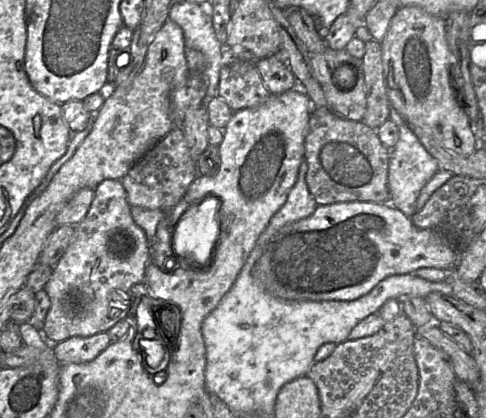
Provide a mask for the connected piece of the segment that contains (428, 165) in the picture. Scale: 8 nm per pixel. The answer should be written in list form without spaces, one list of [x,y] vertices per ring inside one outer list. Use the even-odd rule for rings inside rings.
[[[393,109],[391,110],[389,120],[393,121],[399,130],[398,142],[394,148],[390,150],[389,158],[388,187],[390,203],[405,216],[410,218],[416,213],[416,201],[422,188],[429,182],[440,167],[437,160],[427,152],[409,125]]]

